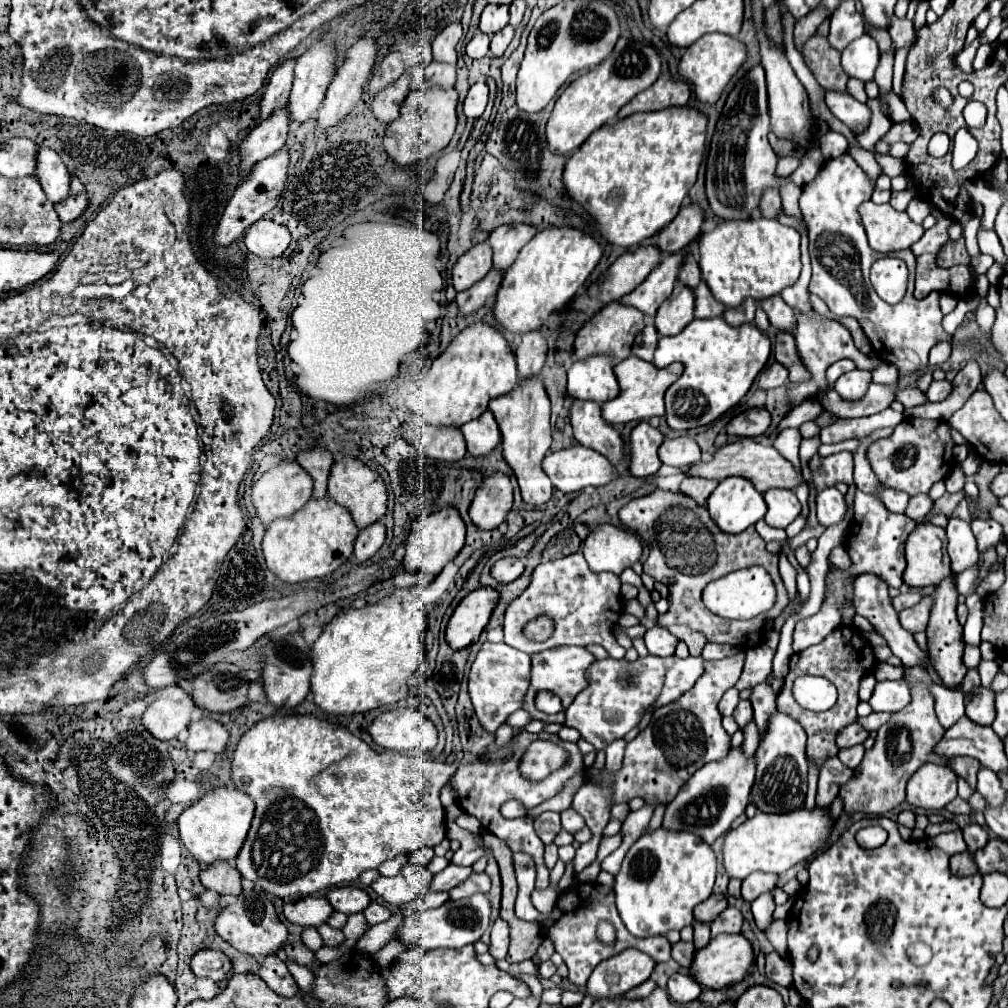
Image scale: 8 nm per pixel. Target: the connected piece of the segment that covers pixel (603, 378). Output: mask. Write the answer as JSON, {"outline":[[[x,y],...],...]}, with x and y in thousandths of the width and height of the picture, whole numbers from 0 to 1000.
{"outline":[[[583,354],[581,358],[569,358],[563,366],[563,390],[569,396],[591,400],[611,396],[615,384],[607,364],[609,358],[605,358],[605,354]]]}

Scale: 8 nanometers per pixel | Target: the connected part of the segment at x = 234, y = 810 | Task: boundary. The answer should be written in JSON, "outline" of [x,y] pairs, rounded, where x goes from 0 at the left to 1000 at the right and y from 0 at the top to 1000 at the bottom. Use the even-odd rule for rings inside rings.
{"outline":[[[214,781],[208,783],[198,795],[181,805],[181,809],[177,811],[179,832],[200,860],[216,852],[232,856],[248,822],[250,811],[252,811],[252,795],[248,793],[246,787],[240,787],[238,783]]]}

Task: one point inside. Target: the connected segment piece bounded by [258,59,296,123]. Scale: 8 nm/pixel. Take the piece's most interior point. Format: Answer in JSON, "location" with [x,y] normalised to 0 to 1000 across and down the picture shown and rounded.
{"location":[274,93]}

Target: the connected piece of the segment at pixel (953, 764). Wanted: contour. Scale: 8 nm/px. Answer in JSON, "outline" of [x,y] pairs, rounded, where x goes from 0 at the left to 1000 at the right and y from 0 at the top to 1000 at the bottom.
{"outline":[[[942,751],[942,763],[948,765],[948,769],[956,771],[962,777],[962,781],[968,781],[968,769],[972,761],[974,759],[966,751]]]}

